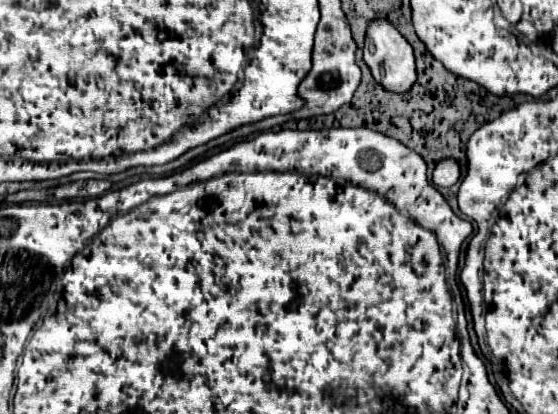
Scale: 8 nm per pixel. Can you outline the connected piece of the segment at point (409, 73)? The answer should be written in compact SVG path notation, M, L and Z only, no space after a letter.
M370 23L368 25L364 61L370 67L374 81L378 81L390 93L406 93L416 83L416 65L414 65L412 47L390 23Z

